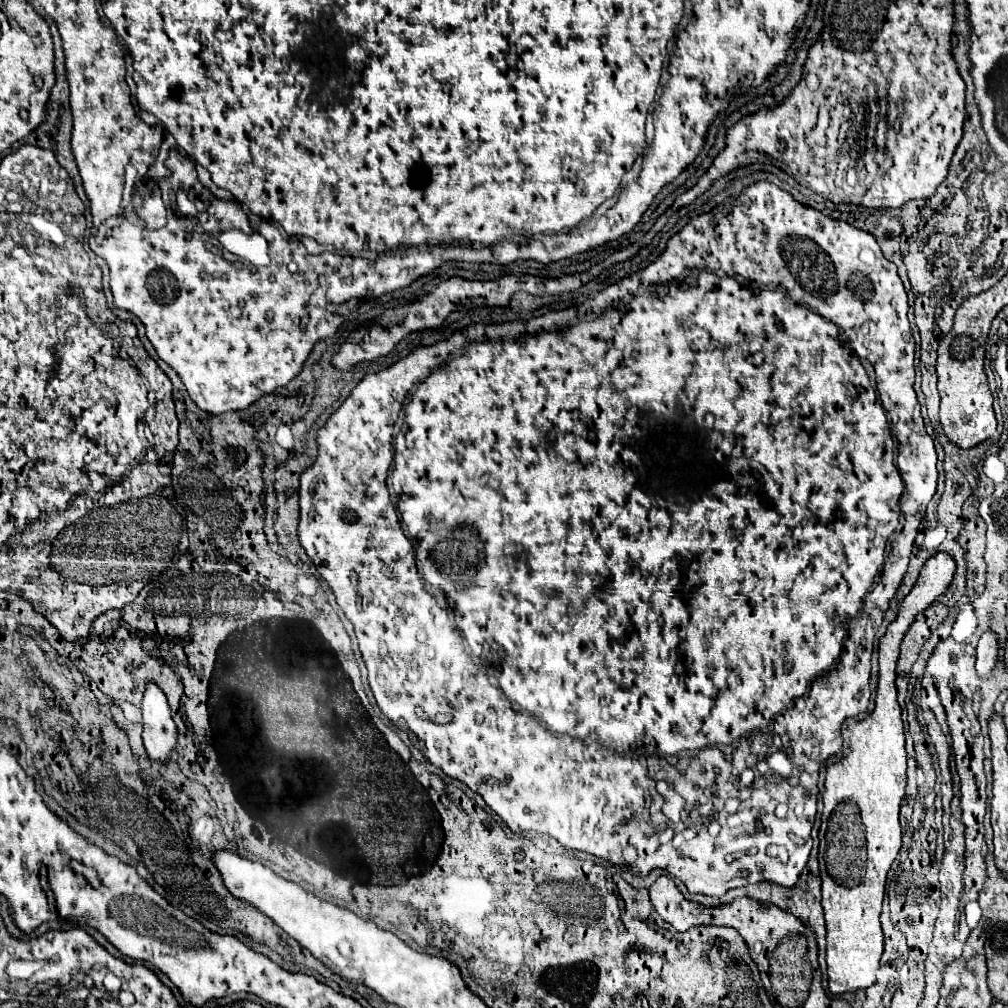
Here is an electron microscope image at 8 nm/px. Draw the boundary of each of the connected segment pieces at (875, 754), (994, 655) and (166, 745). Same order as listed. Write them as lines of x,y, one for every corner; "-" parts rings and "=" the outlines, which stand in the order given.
939,552
923,564
913,590
901,602
897,618
887,626
885,636
879,640
879,686
875,696
875,710
869,718
863,718
849,726
849,754
843,756
837,764
827,766
823,816
819,828
819,866
823,880
823,910
827,922
827,972
829,990
833,994
871,986
875,982
875,972
885,948
885,934
881,930
879,916
887,872
903,844
899,806
905,796
907,784
905,734
895,688
899,646
915,616
925,612
941,594
947,592
955,570
957,564
947,552
=
987,628
979,640
977,646
977,674
981,678
991,678
993,670
997,668
997,660
999,660
999,650
1001,650
1001,642
997,638
997,634
=
147,682
143,696
143,742
151,760
165,762
177,744
177,728
163,690

